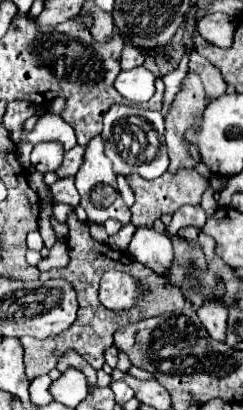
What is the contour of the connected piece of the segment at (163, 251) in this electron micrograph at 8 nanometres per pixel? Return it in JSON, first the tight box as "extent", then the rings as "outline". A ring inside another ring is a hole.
{"extent":[126,228,174,276],"outline":[[[138,228],[126,252],[158,276],[166,276],[174,264],[170,238],[166,234],[158,234],[154,228]]]}

